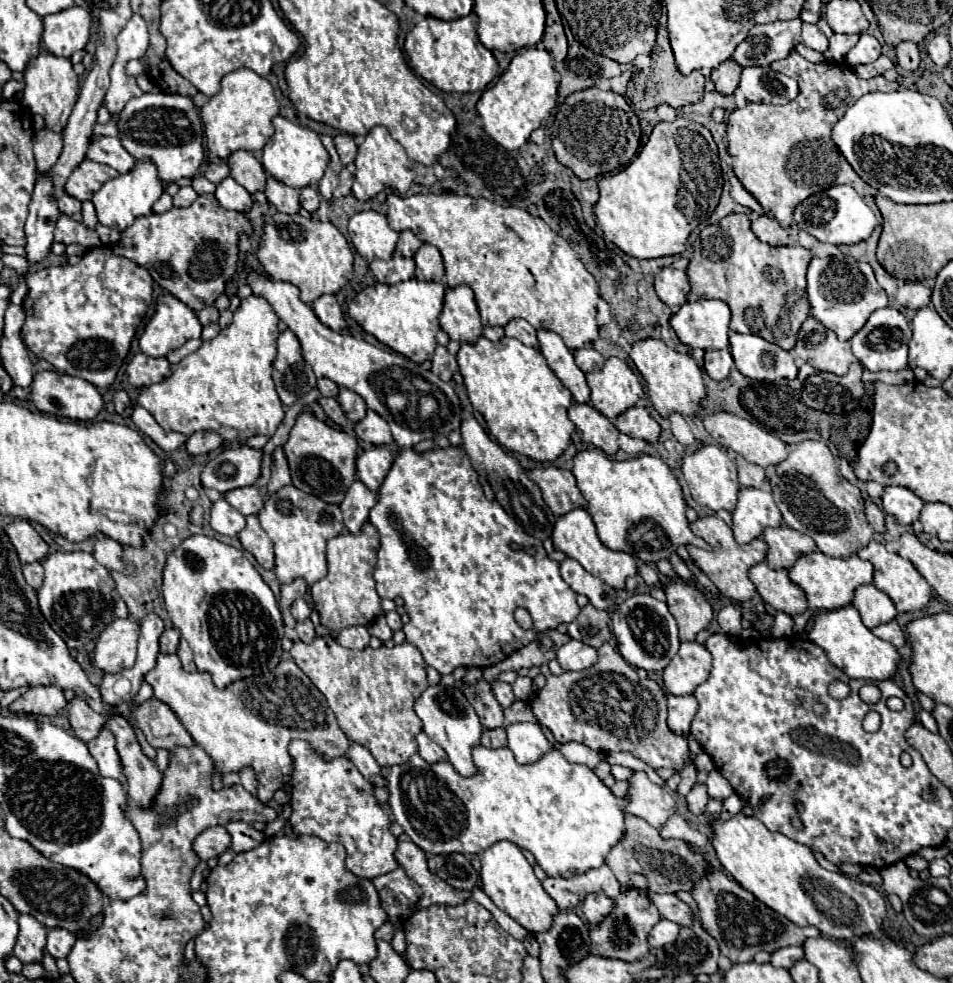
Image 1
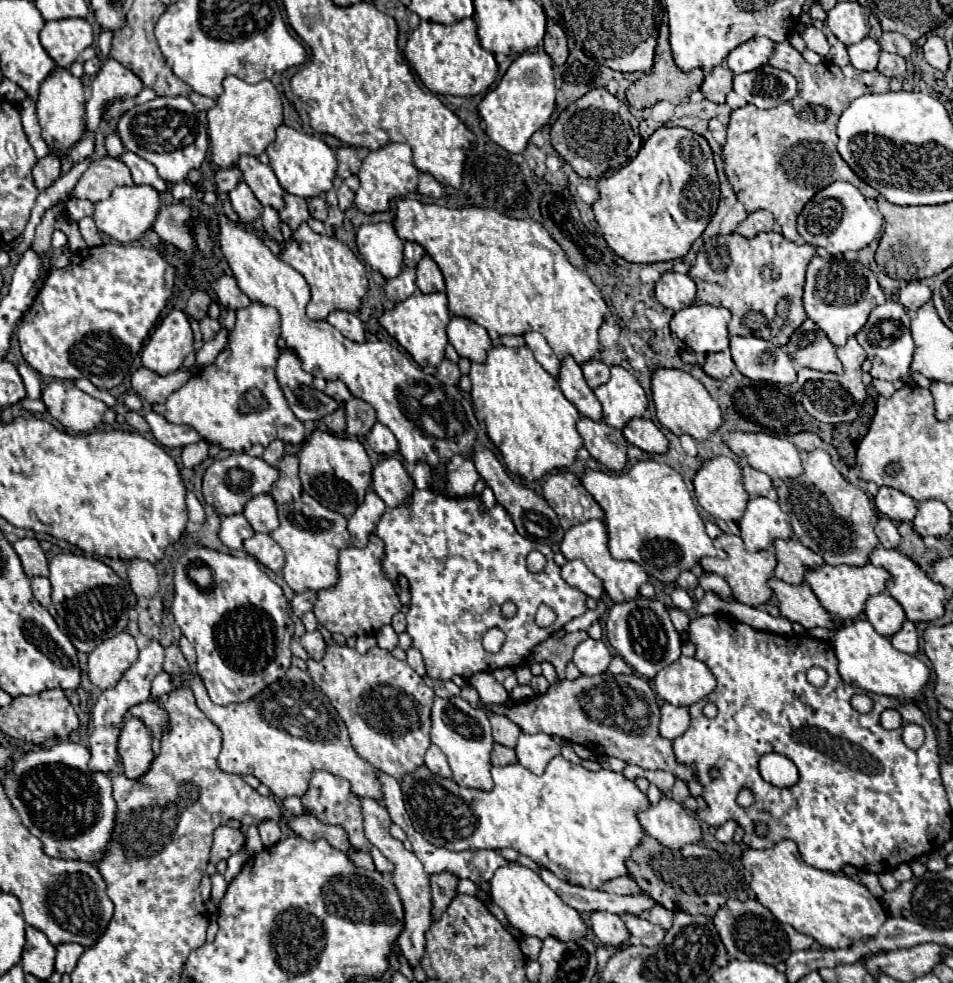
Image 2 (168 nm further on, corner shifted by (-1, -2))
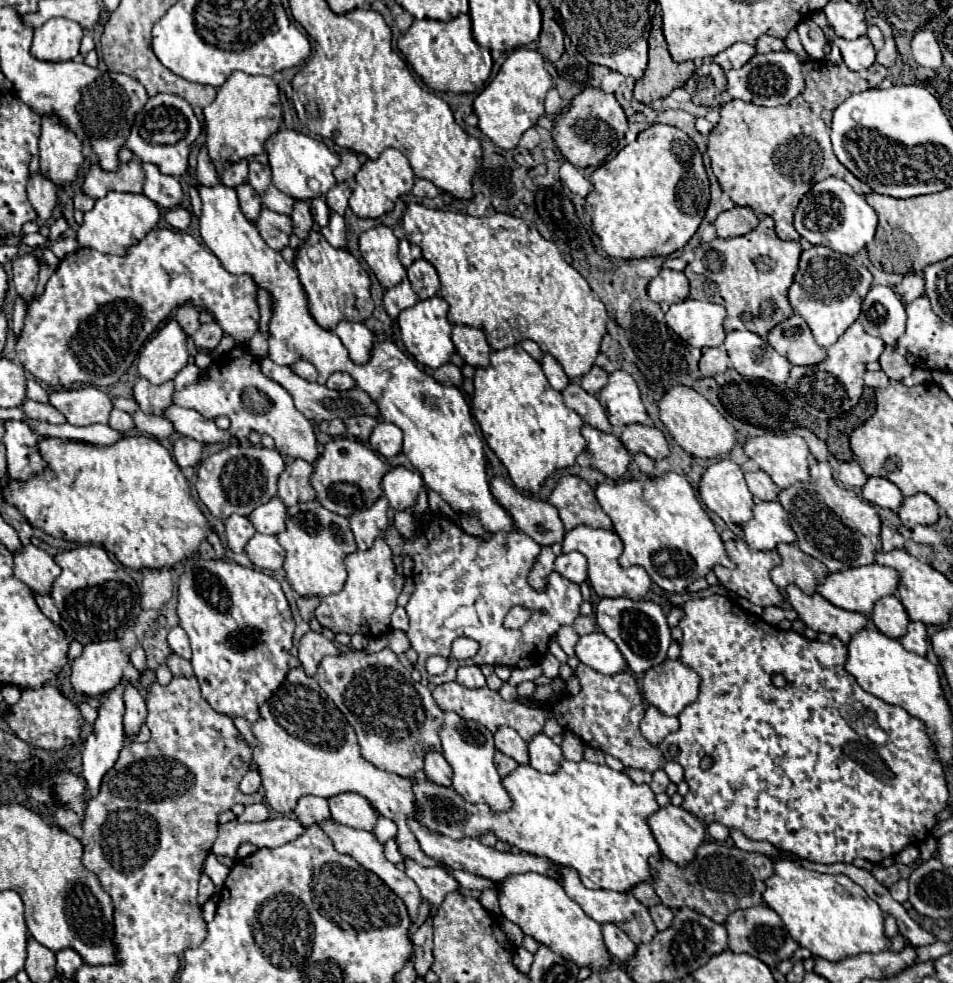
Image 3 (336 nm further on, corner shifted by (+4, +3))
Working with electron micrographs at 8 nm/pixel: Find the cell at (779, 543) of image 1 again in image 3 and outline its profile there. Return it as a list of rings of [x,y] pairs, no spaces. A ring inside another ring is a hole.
[[[779,544],[777,552],[781,554],[781,566],[771,570],[771,580],[785,590],[795,584],[805,594],[817,594],[819,582],[825,582],[827,568],[817,558],[799,550],[797,544]]]

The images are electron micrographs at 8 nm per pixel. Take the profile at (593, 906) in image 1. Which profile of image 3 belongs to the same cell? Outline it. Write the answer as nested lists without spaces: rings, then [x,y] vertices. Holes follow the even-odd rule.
[[[603,924],[603,936],[605,936],[605,944],[609,952],[621,962],[629,962],[635,956],[637,944],[615,924]]]

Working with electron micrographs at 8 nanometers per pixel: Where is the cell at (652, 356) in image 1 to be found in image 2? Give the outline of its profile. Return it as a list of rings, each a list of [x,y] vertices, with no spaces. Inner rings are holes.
[[[652,367],[650,381],[652,381],[652,395],[654,395],[652,399],[656,405],[656,417],[674,435],[688,433],[694,439],[702,441],[708,439],[710,433],[720,427],[722,415],[718,403],[708,395],[706,387],[688,371],[670,369],[670,367]]]

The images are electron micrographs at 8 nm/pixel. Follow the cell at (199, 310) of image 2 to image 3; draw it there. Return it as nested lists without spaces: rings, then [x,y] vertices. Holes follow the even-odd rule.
[[[191,304],[181,306],[177,310],[177,314],[175,314],[175,320],[179,322],[179,326],[181,326],[183,332],[185,330],[197,330],[201,326],[199,324],[199,310],[195,306],[191,306]]]

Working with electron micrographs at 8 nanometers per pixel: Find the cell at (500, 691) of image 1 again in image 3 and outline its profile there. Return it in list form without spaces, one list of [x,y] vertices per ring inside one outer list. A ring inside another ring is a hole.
[[[463,666],[463,668],[459,668],[455,680],[465,688],[483,688],[485,686],[485,676],[483,676],[479,666]]]

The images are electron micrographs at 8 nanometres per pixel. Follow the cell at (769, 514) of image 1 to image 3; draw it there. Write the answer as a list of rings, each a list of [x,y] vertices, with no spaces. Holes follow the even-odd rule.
[[[755,500],[753,518],[743,526],[743,532],[751,550],[775,550],[779,542],[795,542],[789,516],[779,502]]]

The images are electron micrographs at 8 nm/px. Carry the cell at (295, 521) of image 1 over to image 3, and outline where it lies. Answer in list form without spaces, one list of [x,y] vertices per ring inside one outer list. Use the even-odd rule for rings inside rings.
[[[317,500],[295,504],[287,510],[287,530],[277,534],[277,540],[287,554],[283,564],[287,582],[299,596],[327,596],[343,588],[347,580],[343,558],[357,550],[345,516],[323,508]]]

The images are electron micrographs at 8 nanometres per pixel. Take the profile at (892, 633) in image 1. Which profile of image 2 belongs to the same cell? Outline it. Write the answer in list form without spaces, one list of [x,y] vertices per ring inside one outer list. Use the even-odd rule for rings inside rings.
[[[904,621],[904,625],[900,627],[900,631],[890,637],[890,643],[892,643],[898,651],[904,651],[904,653],[908,653],[908,655],[914,655],[914,653],[918,651],[918,633],[916,633],[914,623]]]

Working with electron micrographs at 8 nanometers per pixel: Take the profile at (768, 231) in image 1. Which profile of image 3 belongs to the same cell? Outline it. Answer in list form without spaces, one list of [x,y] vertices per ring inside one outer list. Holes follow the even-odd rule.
[[[735,206],[727,212],[721,212],[713,224],[719,238],[735,238],[751,232],[759,224],[759,220],[751,208]]]

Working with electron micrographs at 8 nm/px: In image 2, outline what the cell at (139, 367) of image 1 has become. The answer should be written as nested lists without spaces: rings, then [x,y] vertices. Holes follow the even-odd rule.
[[[140,367],[132,375],[132,389],[150,405],[164,403],[170,397],[170,393],[180,389],[190,377],[192,377],[192,371],[186,367],[168,375],[158,375],[146,367]]]

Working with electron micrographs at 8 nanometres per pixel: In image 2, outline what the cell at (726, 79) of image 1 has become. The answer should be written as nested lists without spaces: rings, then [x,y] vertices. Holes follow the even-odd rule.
[[[724,65],[714,67],[712,73],[704,79],[700,91],[706,95],[706,99],[710,99],[714,103],[724,103],[726,95],[732,91],[732,77],[734,77],[734,73],[728,67],[724,67]]]

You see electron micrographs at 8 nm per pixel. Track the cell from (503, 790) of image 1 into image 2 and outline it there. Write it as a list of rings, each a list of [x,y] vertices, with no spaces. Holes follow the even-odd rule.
[[[556,755],[542,775],[534,775],[524,769],[520,763],[510,763],[504,767],[492,765],[492,791],[464,789],[454,779],[440,777],[428,767],[418,767],[414,773],[402,777],[400,787],[404,793],[406,811],[416,827],[436,847],[446,847],[450,851],[466,849],[504,849],[512,847],[522,855],[534,859],[540,867],[550,869],[558,879],[564,879],[572,885],[586,889],[598,889],[606,879],[626,875],[624,861],[630,857],[630,851],[640,843],[644,831],[636,819],[636,811],[646,809],[650,803],[646,795],[622,773],[600,769],[592,773],[578,763],[566,761],[562,755]]]

